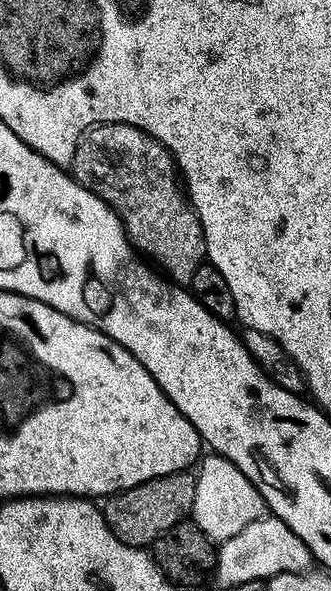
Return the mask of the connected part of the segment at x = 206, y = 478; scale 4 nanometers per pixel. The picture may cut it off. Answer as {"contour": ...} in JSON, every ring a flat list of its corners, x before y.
{"contour":[[210,453,200,459,199,467,200,466,201,470,197,472,196,475,194,510,191,518,198,528,213,542,228,540,233,535,240,533,249,522,253,522,264,515,265,505,263,496,256,490,253,484,237,470,235,464,229,462,229,460,223,456]]}

